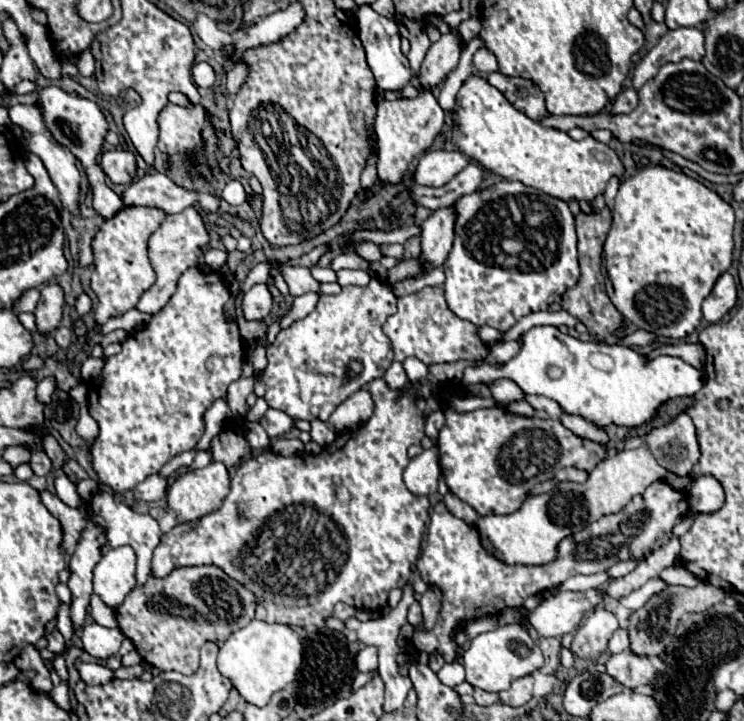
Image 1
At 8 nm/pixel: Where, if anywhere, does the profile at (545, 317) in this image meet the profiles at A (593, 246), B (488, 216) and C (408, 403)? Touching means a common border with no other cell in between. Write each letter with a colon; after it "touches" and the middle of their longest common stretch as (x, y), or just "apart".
A: touches (571, 314)
B: touches (524, 316)
C: apart

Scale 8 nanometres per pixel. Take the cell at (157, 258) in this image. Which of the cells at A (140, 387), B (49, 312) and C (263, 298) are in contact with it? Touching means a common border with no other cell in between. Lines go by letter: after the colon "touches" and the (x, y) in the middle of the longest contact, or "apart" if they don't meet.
A: touches (175, 289)
B: apart
C: apart

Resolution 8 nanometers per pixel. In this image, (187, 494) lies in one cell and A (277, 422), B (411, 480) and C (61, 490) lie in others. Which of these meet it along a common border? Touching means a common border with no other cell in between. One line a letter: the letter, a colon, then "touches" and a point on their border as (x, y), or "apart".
A: apart
B: apart
C: apart

